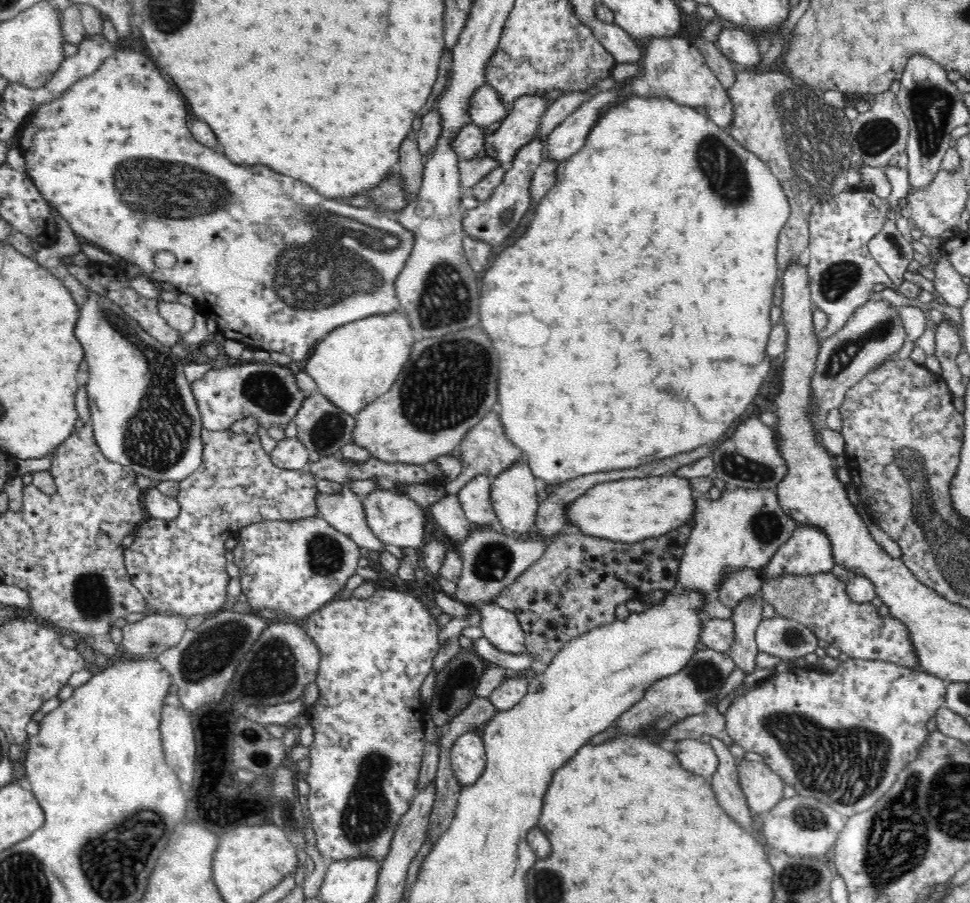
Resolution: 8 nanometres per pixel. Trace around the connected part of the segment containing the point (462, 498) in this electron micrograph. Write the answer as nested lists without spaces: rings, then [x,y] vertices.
[[[480,474],[458,490],[458,501],[466,518],[479,527],[496,526],[499,520],[491,507],[491,478]]]

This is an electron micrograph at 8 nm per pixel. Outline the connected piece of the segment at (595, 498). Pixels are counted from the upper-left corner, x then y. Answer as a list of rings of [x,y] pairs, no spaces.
[[[654,476],[654,478],[622,478],[606,484],[595,483],[575,499],[574,503],[564,504],[563,516],[567,526],[573,526],[585,535],[598,538],[610,538],[612,542],[640,542],[642,538],[660,538],[680,526],[686,526],[694,520],[693,486],[687,478],[678,476]]]

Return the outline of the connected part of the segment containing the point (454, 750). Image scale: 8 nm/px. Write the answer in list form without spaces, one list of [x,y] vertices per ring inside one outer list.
[[[476,732],[458,737],[451,748],[451,768],[461,786],[470,786],[486,768],[482,737]]]

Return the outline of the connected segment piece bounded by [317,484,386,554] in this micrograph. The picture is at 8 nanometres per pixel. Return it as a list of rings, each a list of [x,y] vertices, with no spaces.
[[[349,484],[341,485],[342,494],[318,492],[319,516],[322,516],[336,530],[349,536],[363,552],[370,550],[370,552],[381,554],[386,548],[368,526],[363,501],[348,488]]]

